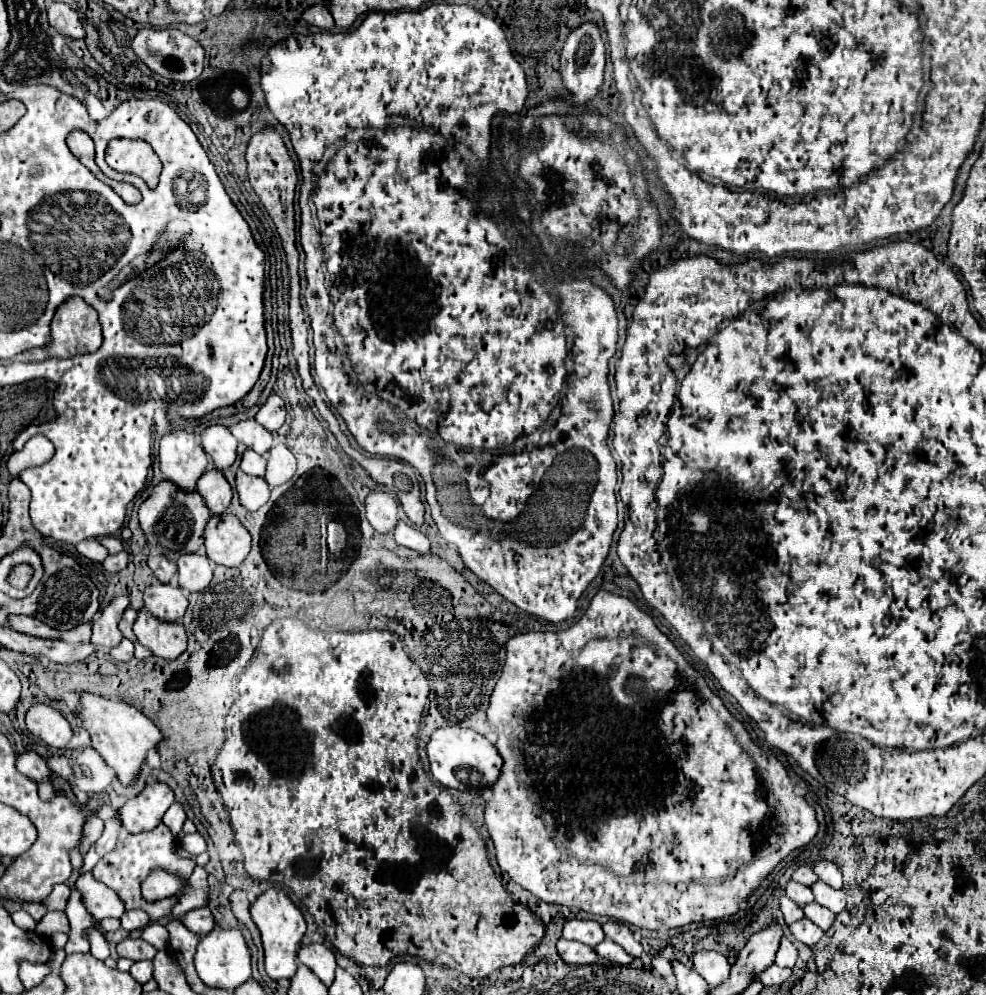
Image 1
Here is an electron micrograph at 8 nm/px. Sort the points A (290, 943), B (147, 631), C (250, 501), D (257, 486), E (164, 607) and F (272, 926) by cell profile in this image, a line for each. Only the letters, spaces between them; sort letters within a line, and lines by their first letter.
A F
B
C D
E

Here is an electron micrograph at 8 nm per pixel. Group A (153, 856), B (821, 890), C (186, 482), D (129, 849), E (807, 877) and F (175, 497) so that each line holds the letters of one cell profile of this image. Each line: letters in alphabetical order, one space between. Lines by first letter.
A D
B
C
E
F

